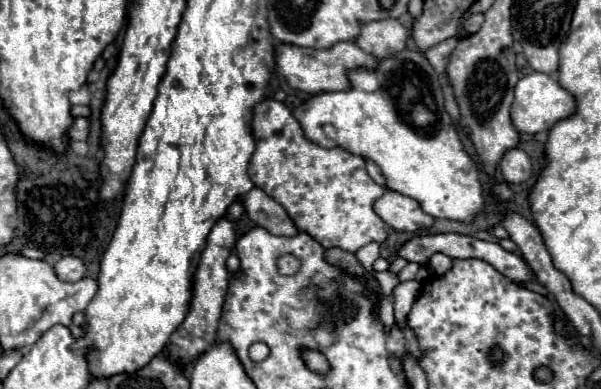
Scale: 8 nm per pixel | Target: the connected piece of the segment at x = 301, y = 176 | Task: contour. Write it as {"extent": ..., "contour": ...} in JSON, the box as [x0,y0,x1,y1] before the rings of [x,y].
{"extent":[248,97,386,253],"contour":[[[270,97],[256,105],[250,127],[256,151],[250,159],[248,175],[256,187],[286,209],[302,233],[308,233],[322,247],[340,247],[350,253],[356,253],[370,241],[386,239],[386,223],[372,209],[384,187],[368,177],[362,157],[340,147],[322,149],[308,141],[292,111]]]}

